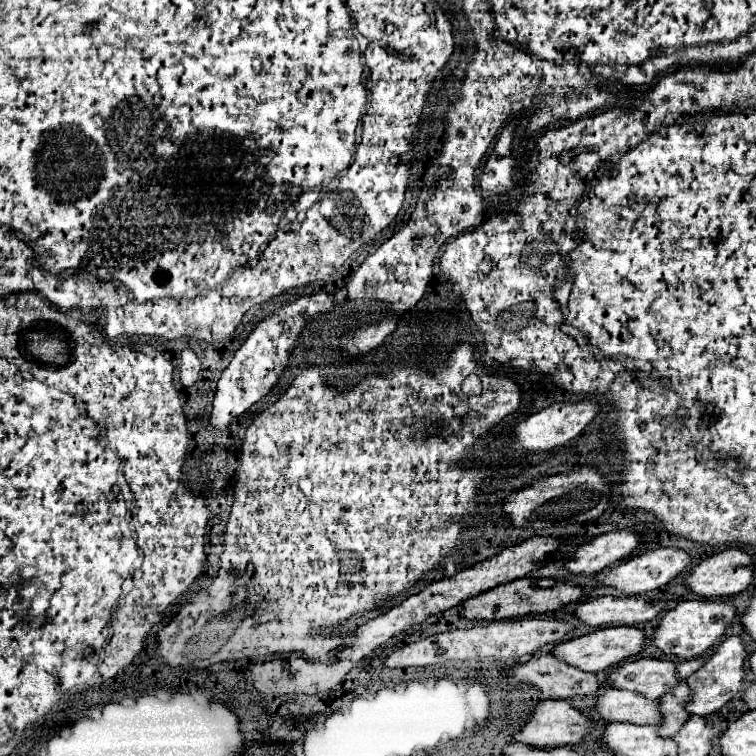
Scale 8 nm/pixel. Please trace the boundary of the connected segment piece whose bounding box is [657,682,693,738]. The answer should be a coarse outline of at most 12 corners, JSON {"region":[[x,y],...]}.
{"region":[[681,682],[657,698],[659,736],[673,736],[689,718],[691,688]]}

